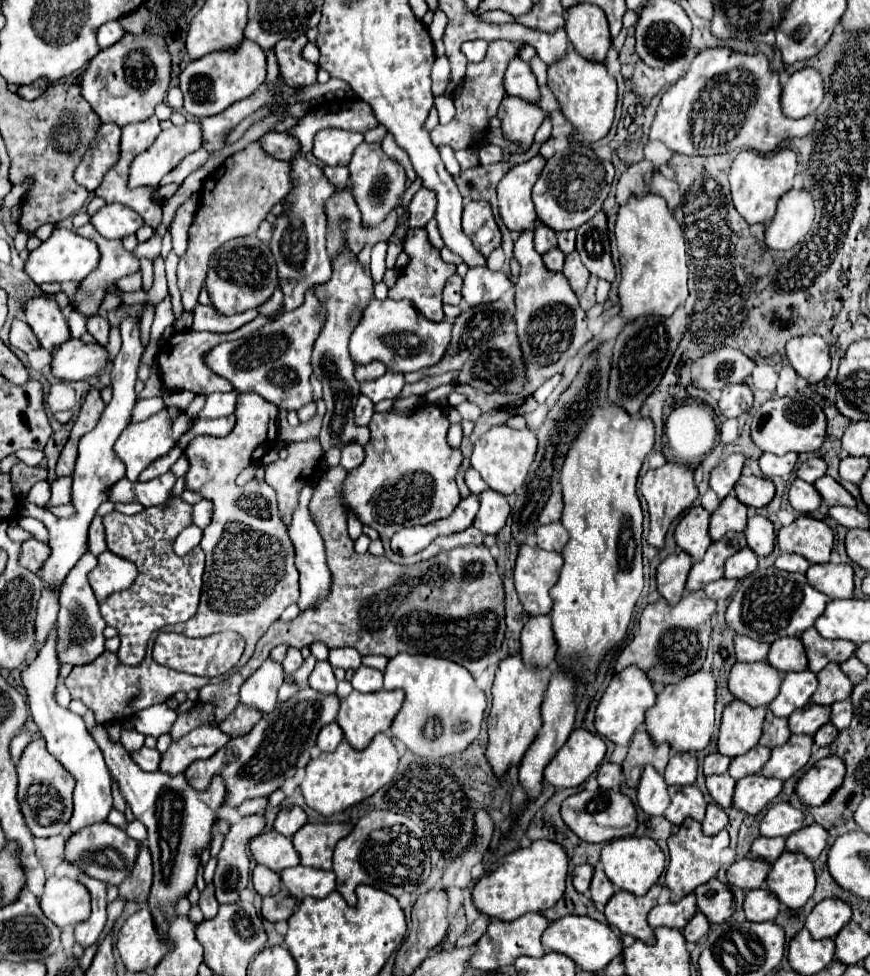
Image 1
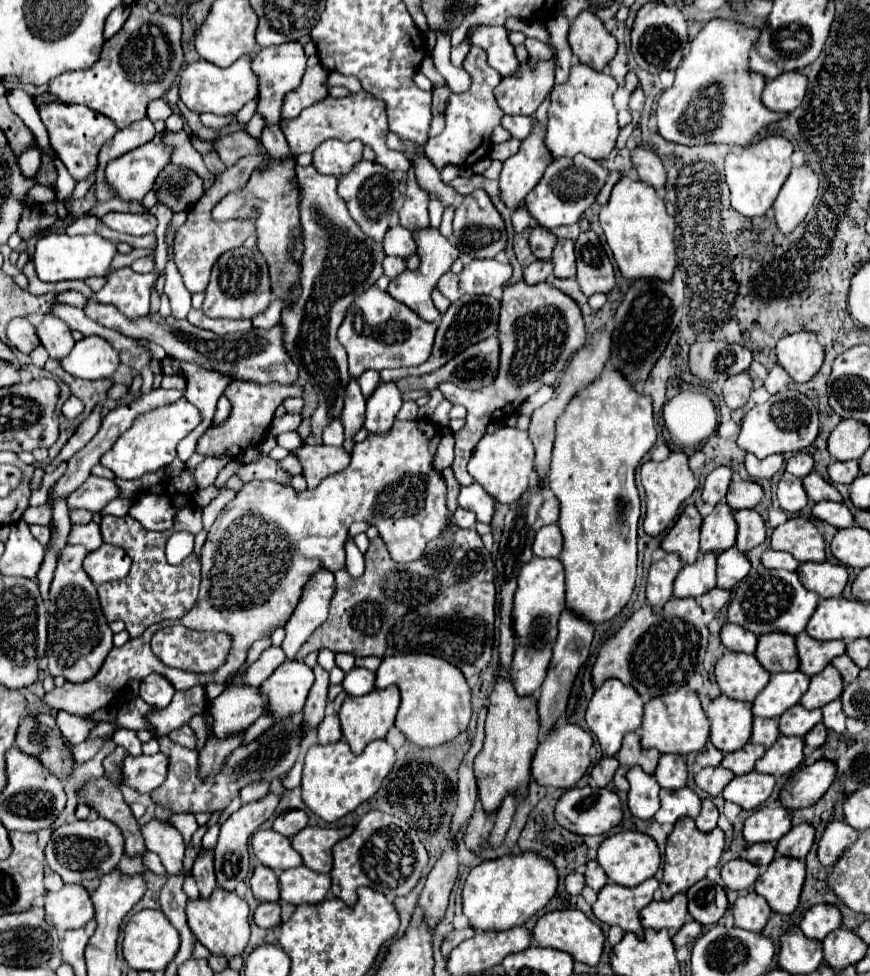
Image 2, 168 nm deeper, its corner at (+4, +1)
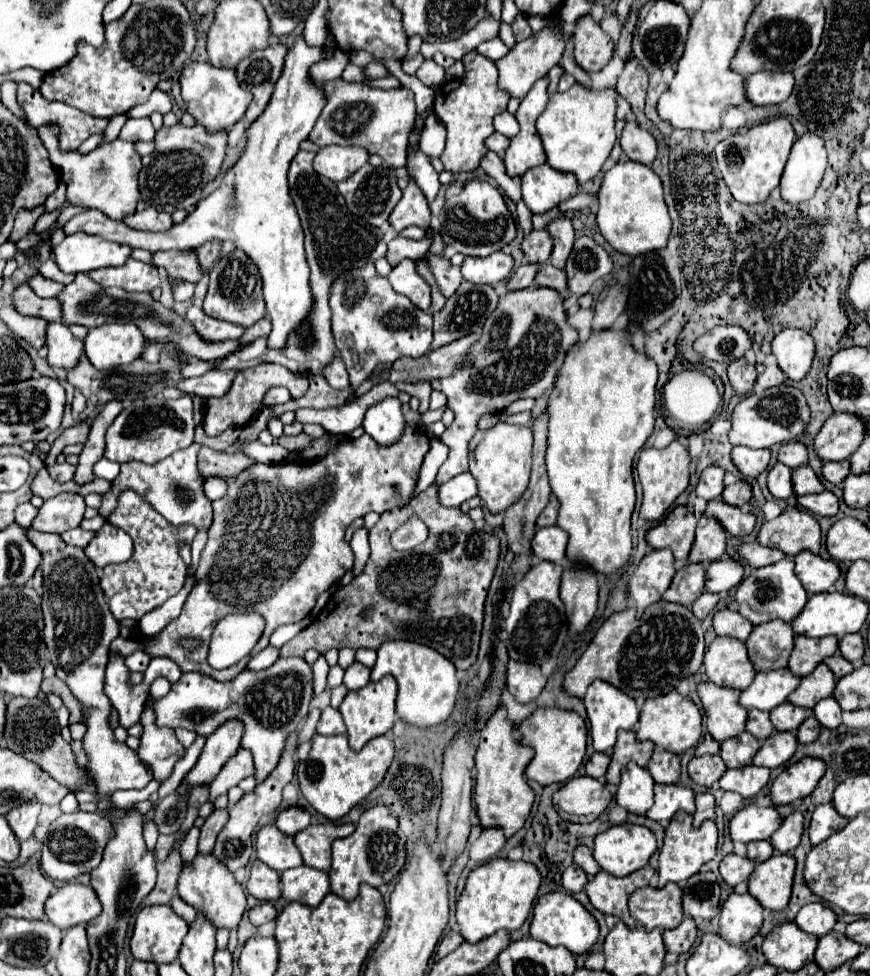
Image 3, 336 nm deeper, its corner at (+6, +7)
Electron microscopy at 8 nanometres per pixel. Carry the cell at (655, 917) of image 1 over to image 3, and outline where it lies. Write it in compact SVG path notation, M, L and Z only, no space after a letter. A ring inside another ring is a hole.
M667 884L665 888L641 888L631 896L631 916L647 930L675 928L683 920L681 896L683 890L677 884Z

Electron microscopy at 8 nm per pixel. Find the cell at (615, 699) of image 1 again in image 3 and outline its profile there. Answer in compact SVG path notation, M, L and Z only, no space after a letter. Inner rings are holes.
M595 680L583 698L597 752L615 746L617 730L631 730L639 722L639 708L631 696L605 680Z

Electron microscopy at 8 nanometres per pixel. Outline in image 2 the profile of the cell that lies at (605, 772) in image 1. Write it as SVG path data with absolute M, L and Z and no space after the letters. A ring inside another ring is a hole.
M601 758L601 760L591 768L591 778L593 778L593 782L595 782L597 786L605 788L605 786L611 784L613 774L615 774L617 768L619 768L617 758Z

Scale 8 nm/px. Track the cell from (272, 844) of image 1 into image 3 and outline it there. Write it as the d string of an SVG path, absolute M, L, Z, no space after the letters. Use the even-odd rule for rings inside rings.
M263 826L257 832L255 848L257 848L257 858L279 874L287 868L303 864L301 852L295 846L293 838L283 834L277 826Z

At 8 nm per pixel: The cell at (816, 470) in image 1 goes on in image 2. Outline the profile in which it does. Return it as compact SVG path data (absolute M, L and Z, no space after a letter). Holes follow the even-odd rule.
M797 452L795 456L791 456L785 462L785 472L793 474L797 478L805 478L811 470L813 470L813 458L809 452Z

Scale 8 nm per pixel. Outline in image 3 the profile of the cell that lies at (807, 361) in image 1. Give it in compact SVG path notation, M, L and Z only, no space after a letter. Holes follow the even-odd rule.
M787 328L775 336L773 354L787 378L801 380L815 358L815 342L805 330Z

